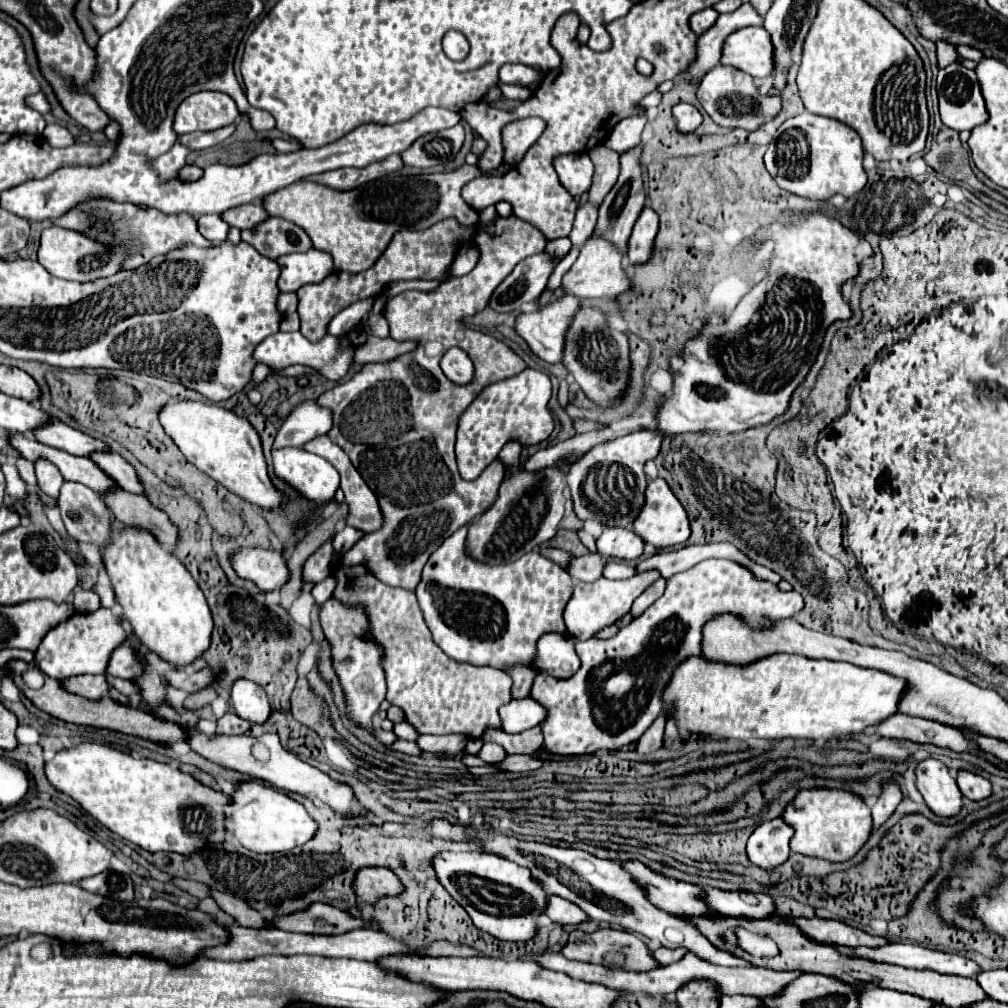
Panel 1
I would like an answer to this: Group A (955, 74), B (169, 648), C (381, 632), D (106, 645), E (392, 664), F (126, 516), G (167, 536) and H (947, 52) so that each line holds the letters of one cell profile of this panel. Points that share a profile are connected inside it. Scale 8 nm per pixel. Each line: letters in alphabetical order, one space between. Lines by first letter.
A
B
C E
D
F G
H

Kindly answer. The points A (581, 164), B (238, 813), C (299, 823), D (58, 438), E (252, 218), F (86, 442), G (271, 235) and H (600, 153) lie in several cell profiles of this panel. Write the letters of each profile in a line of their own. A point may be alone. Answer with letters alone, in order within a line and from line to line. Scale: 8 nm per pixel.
A
B C
D F
E
G
H

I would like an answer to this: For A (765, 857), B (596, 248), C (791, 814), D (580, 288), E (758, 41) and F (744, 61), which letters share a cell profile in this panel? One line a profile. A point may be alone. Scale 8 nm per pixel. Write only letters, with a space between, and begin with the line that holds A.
A
B D
C
E F

